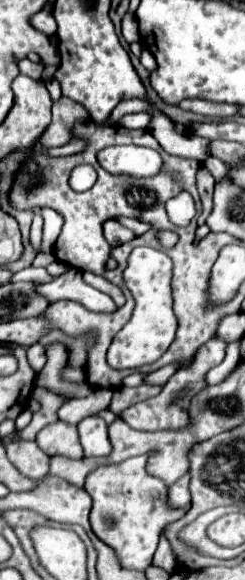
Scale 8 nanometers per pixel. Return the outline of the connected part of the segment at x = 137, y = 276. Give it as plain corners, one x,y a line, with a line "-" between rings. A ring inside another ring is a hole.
147,246
136,247
131,252
127,267
123,273
125,286
135,297
135,311
129,323
113,337
109,363
113,369
137,369
141,365
149,365
157,361
173,343
177,331
177,317
173,313
171,299
171,279
173,263
165,251
-
115,349
115,351
113,351
-
123,355
121,359
113,359

